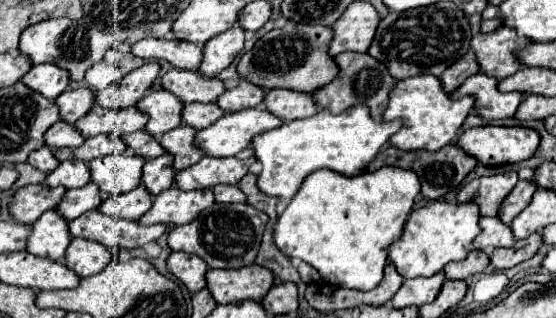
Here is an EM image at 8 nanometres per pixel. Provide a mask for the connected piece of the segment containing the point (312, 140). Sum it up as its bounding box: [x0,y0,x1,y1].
[252,105,402,201]

